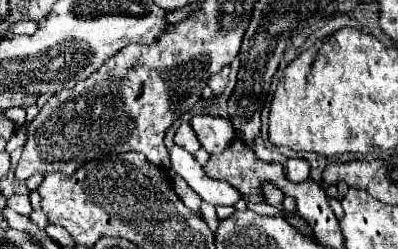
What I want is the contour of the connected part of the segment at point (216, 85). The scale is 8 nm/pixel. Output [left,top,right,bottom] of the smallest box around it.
[209,66,229,96]

